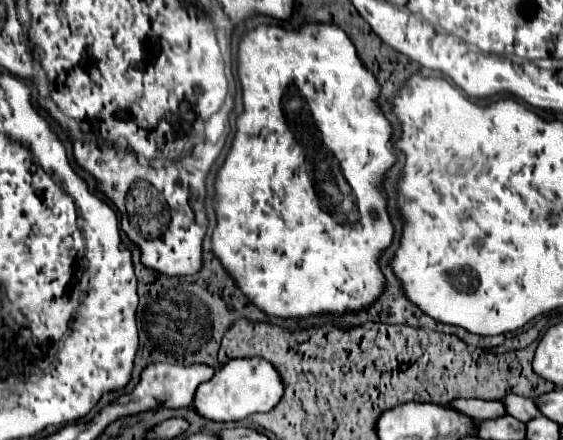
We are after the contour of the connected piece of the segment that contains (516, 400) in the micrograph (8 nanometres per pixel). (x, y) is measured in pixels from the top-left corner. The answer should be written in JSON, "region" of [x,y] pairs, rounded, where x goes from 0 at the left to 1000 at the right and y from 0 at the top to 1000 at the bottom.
{"region":[[[901,895],[890,914],[897,923],[897,941],[904,941],[904,945],[925,955],[925,959],[940,959],[943,950],[950,950],[957,941],[957,932],[954,932],[954,923],[943,905]]]}

